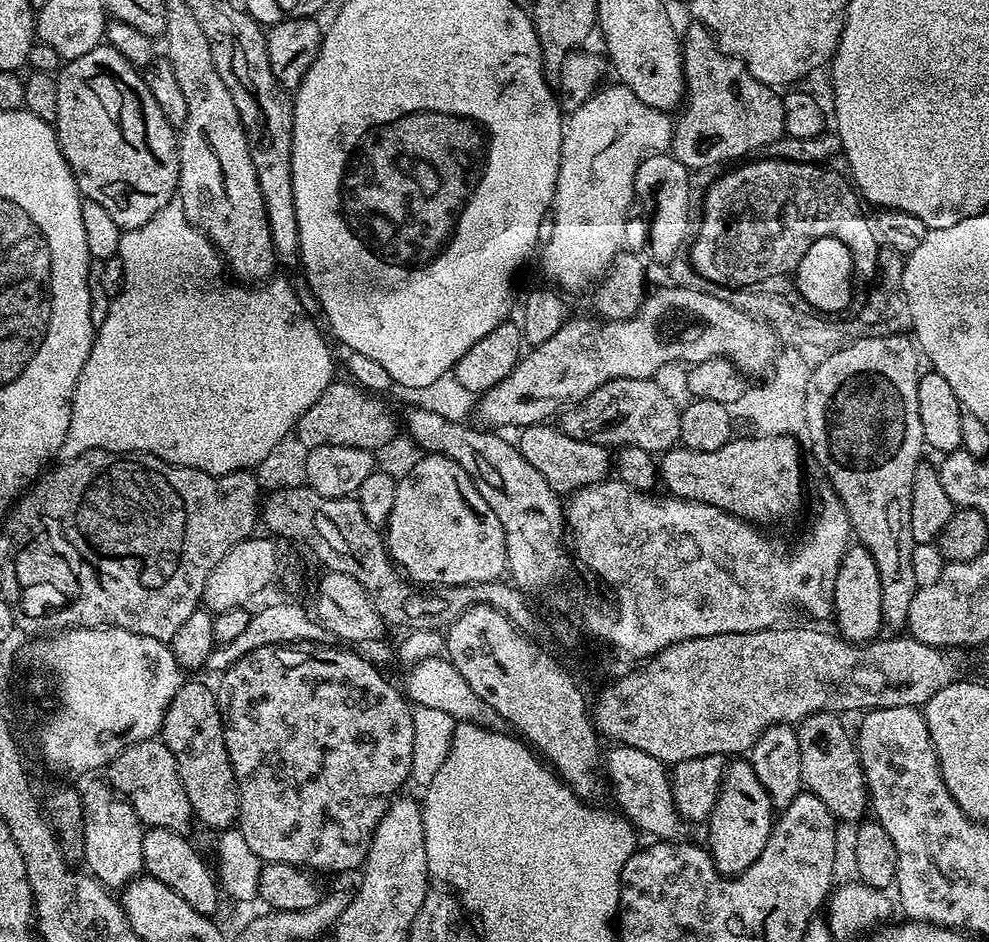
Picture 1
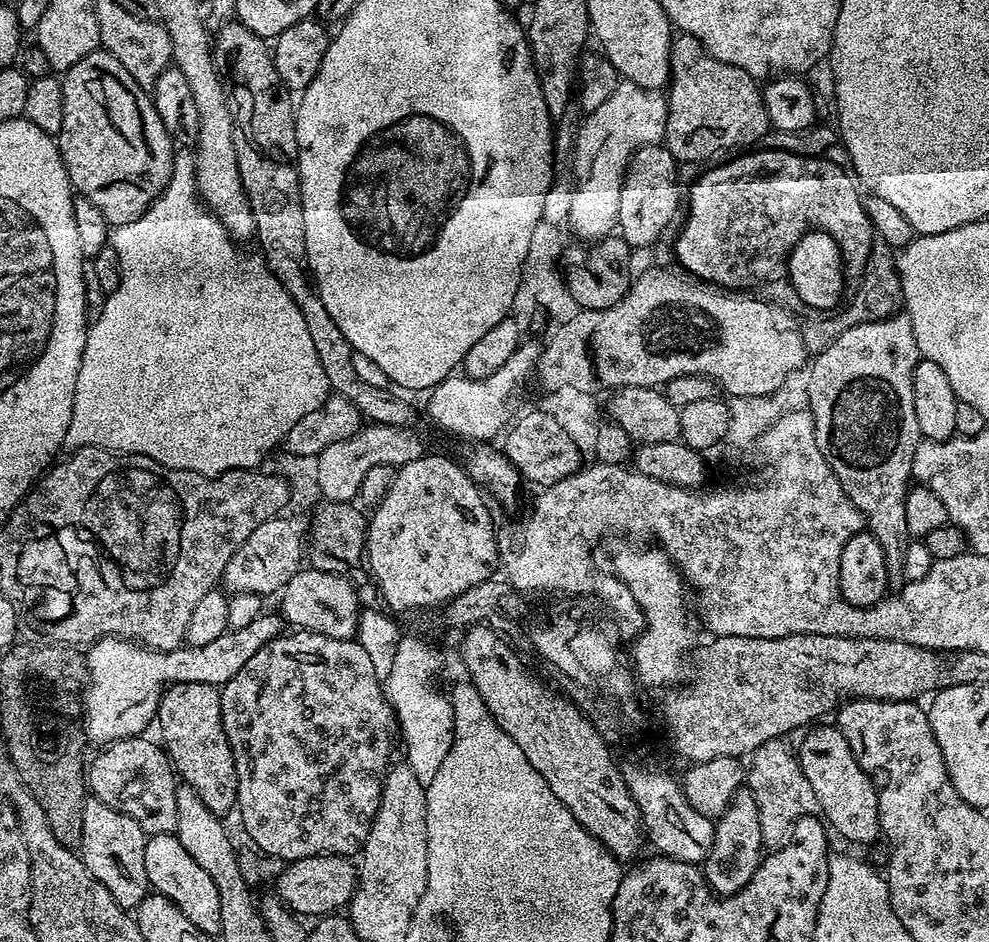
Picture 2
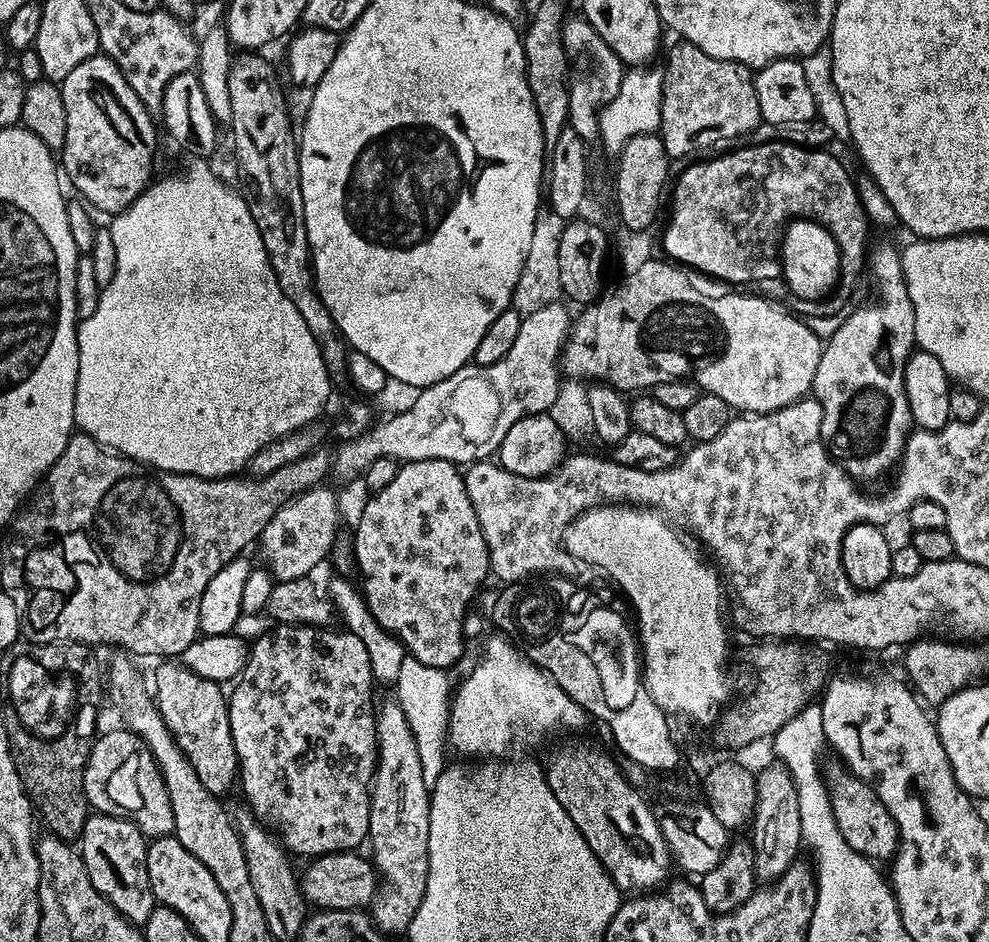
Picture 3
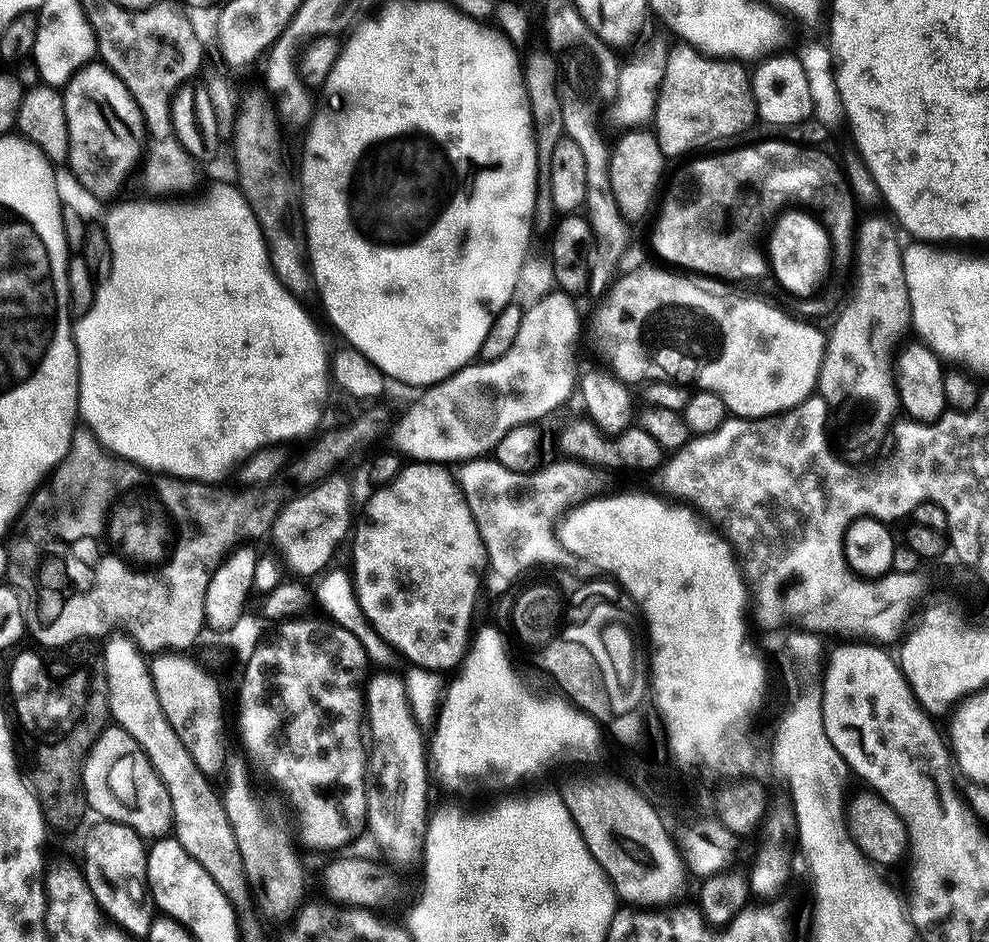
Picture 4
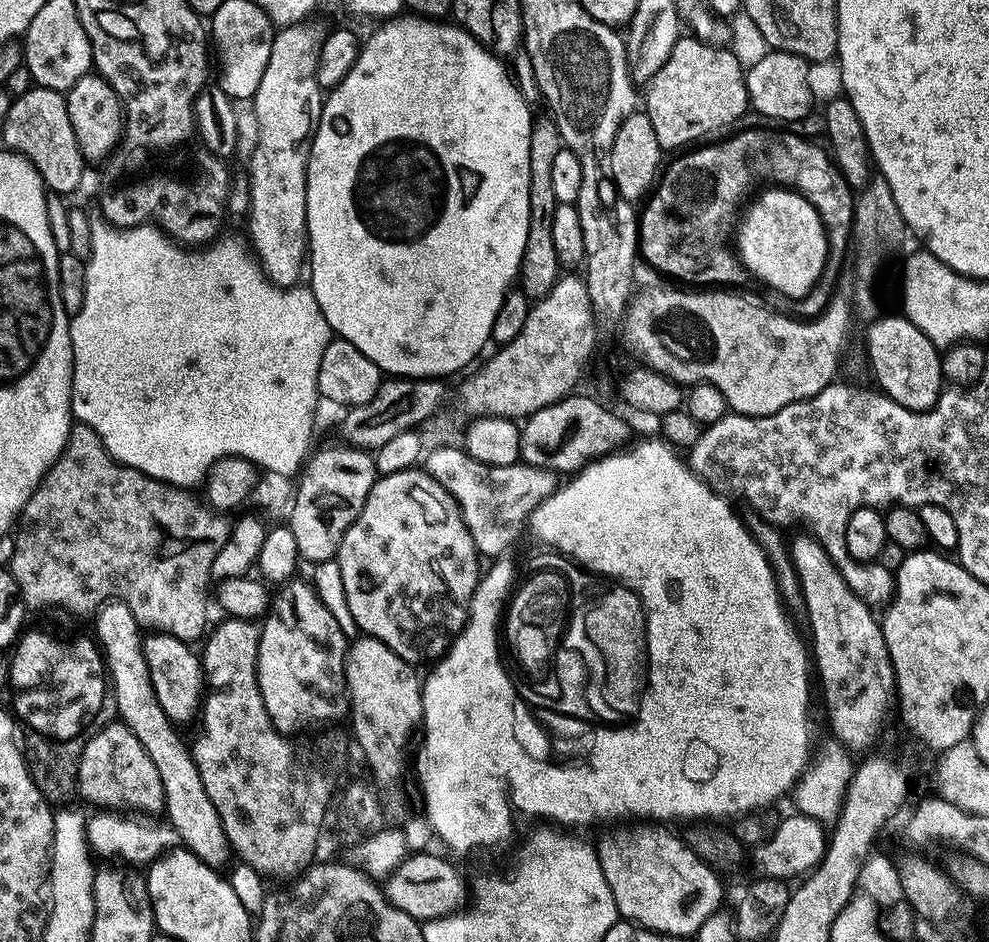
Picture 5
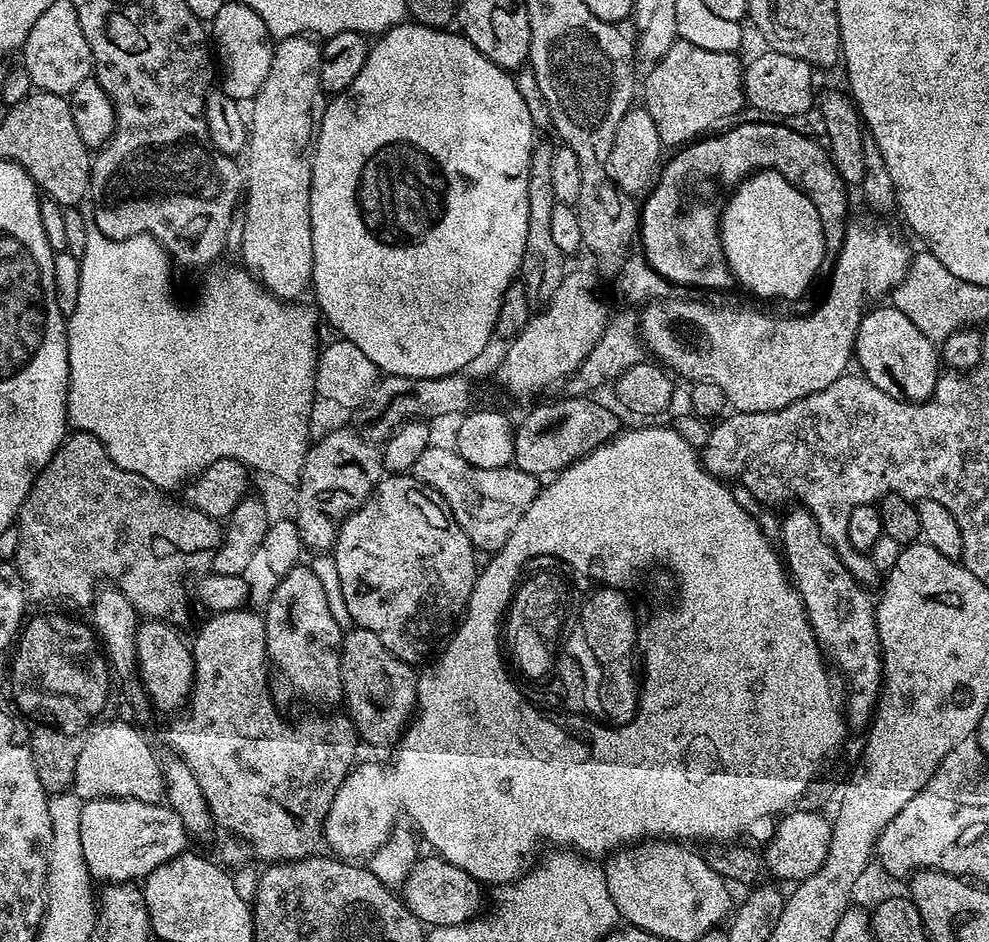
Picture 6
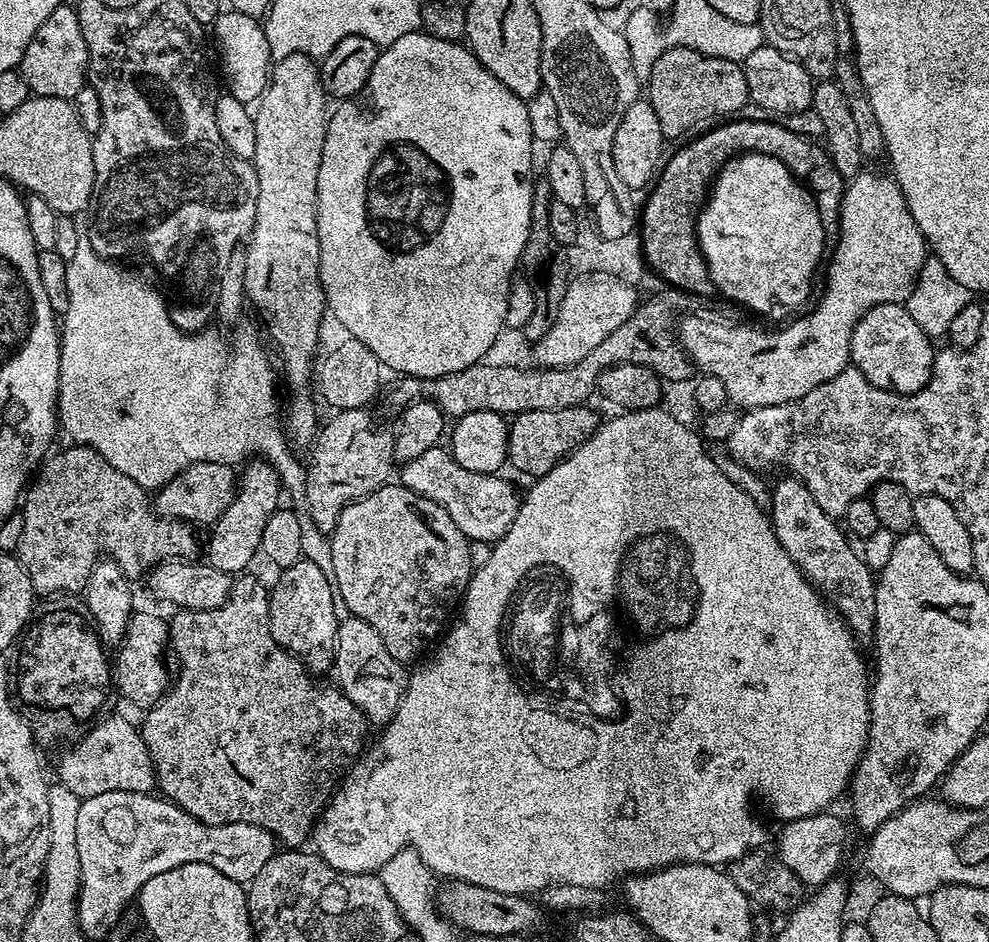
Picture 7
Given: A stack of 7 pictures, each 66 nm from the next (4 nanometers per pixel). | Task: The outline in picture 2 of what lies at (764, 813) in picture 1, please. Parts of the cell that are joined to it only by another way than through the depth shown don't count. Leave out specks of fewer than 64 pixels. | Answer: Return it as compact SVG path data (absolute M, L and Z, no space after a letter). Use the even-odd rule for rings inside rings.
M740 790L733 797L731 804L725 812L715 821L711 855L704 860L702 871L704 877L708 879L708 885L712 887L712 891L717 896L733 896L738 894L740 890L748 885L750 878L754 878L754 874L758 870L761 859L766 852L762 842L762 825L758 822L758 816L758 802L754 800L754 794L747 790Z

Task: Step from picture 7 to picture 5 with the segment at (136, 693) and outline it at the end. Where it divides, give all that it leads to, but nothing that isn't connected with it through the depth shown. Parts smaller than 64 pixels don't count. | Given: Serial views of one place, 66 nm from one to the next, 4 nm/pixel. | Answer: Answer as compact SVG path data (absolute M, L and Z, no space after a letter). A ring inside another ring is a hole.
M148 634L143 637L144 657L150 670L150 682L154 686L154 694L158 694L158 702L162 710L173 724L183 726L202 712L202 701L206 695L206 677L204 666L199 655L191 652L189 645L183 640L163 634Z

